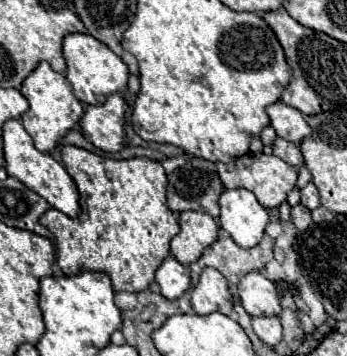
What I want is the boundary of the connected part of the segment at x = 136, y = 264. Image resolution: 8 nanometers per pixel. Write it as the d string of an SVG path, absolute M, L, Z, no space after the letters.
M64 145L62 161L66 171L78 185L80 191L80 207L82 213L72 219L58 209L48 209L40 223L52 231L56 239L56 263L64 271L64 275L78 275L82 271L104 271L112 279L114 291L144 291L154 281L154 273L160 263L170 255L170 239L180 231L178 217L170 211L166 203L166 187L168 177L164 167L158 161L146 157L134 159L106 159L92 151Z

